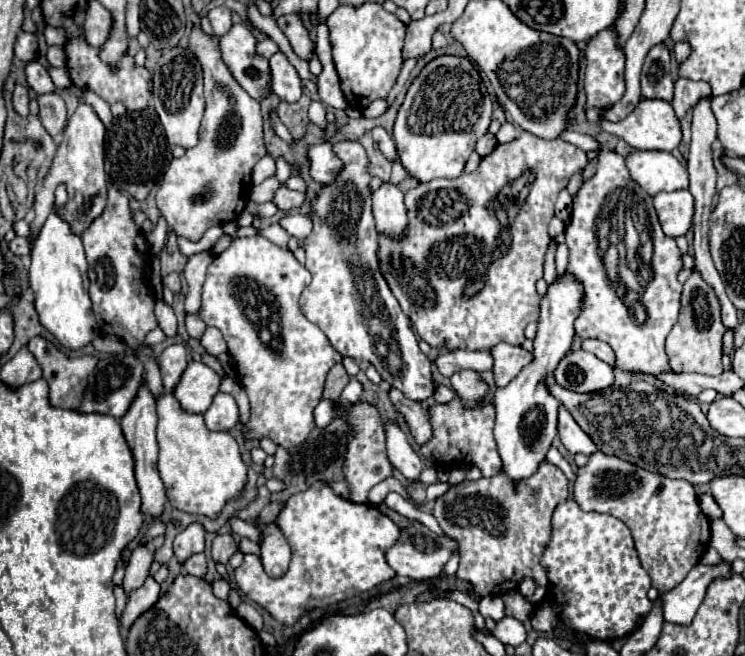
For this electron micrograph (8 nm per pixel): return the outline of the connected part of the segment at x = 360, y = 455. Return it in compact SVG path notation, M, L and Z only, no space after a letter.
M369 403L353 405L347 409L337 407L335 413L343 415L345 419L351 419L351 423L355 423L355 439L351 441L351 447L347 447L347 459L343 463L343 473L345 473L347 483L351 485L351 501L367 503L369 489L393 475L393 467L391 467L391 463L387 459L387 451L385 451L385 429L381 425L377 407L371 407Z

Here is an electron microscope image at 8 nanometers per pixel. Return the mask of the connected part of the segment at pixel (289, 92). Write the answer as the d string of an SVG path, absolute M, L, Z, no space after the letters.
M279 51L269 59L271 69L271 93L287 103L295 103L301 97L301 79L289 59Z

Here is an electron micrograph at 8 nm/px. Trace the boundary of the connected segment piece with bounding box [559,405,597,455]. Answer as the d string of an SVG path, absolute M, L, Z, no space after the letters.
M561 405L559 407L559 437L565 443L565 447L571 453L583 453L593 455L597 451L597 445L591 441L591 437L575 423L571 413Z

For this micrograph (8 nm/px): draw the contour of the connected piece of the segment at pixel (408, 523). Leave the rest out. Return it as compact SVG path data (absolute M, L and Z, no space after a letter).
M385 503L377 505L381 513L385 513L397 527L399 527L399 539L395 541L393 547L389 547L385 551L385 559L387 563L391 565L391 569L401 575L401 577L409 577L409 579L417 579L417 581L423 581L423 579L433 579L437 575L441 575L445 563L449 561L449 555L451 555L451 549L453 549L453 541L449 539L441 539L437 537L431 529L427 529L425 525L421 525L419 521L413 521L413 519L407 519L399 513L395 513L393 509L389 509Z

